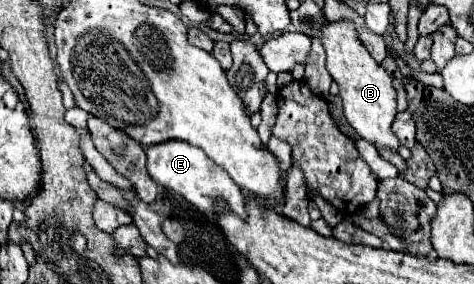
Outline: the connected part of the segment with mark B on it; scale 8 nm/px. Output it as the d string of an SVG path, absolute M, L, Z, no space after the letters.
M348 20L326 24L318 38L324 42L326 48L326 68L340 86L340 98L344 102L344 116L348 124L358 132L358 136L362 136L376 148L388 148L392 152L398 152L402 144L400 140L396 140L396 134L392 132L392 120L398 112L396 90L392 86L392 78L388 76L388 72L368 54L354 30L354 24Z

